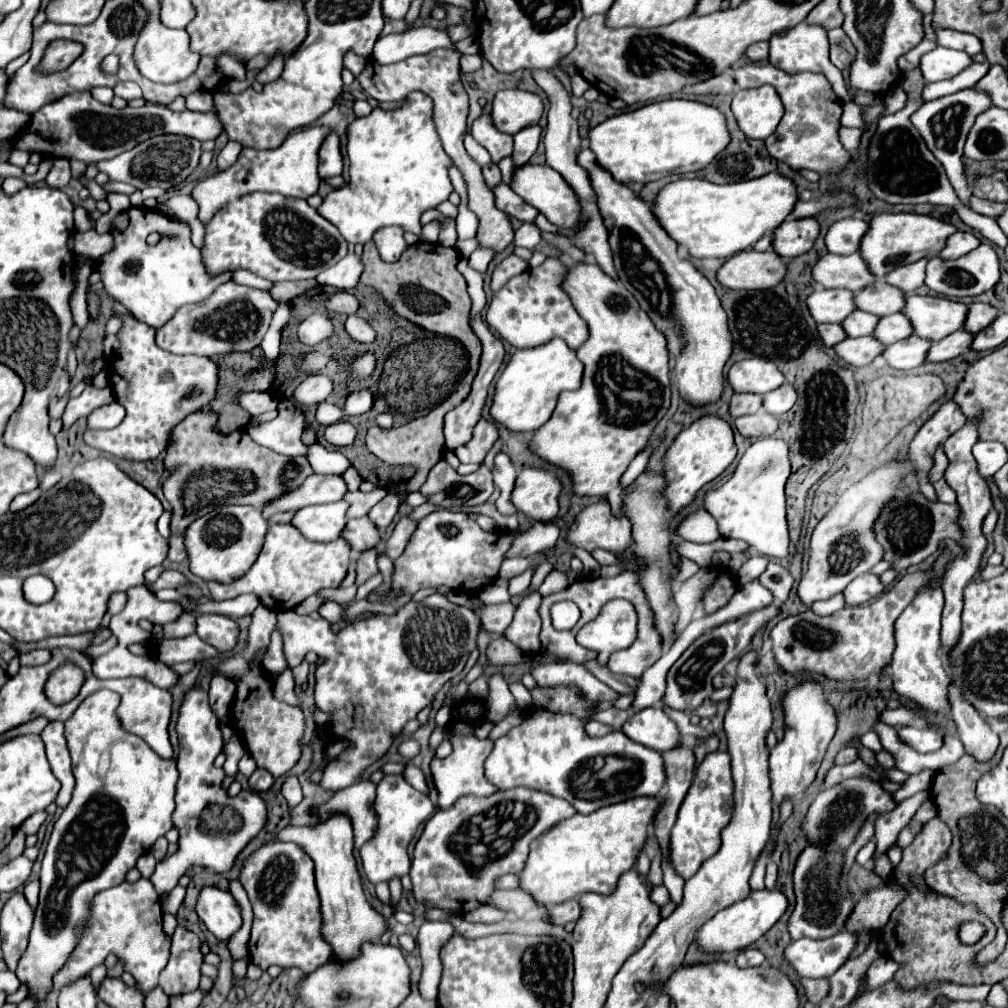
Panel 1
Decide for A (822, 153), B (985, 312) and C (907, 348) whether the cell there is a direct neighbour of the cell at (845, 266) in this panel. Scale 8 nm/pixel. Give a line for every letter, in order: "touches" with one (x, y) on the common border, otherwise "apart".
A: apart
B: apart
C: apart

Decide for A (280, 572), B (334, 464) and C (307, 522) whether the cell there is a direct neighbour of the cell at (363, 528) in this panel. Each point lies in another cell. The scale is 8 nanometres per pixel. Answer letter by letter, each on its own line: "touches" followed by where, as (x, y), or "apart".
A: touches (347, 543)
B: apart
C: touches (343, 528)

